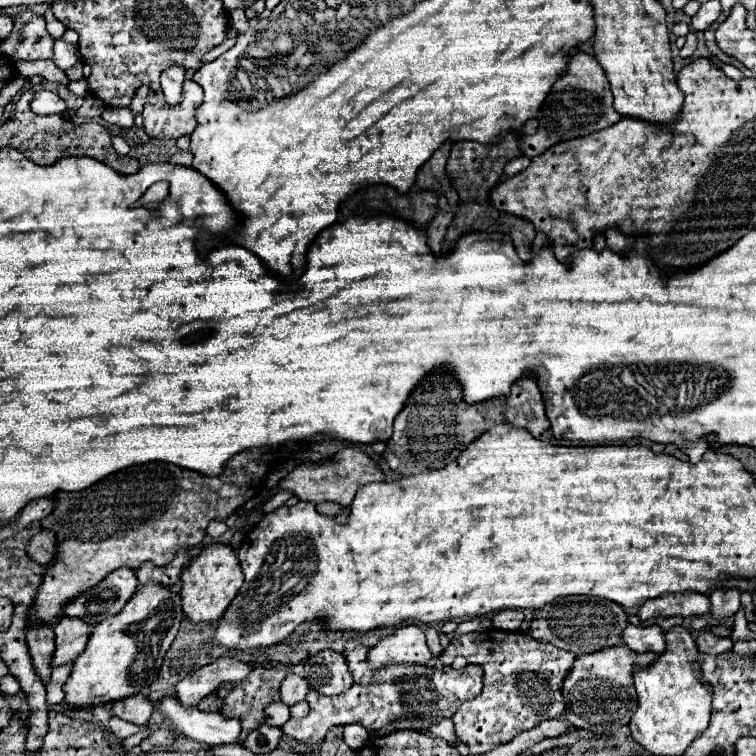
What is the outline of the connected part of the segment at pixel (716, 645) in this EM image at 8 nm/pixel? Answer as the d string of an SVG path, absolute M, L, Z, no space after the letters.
M702 632L696 638L696 644L698 644L700 652L712 654L712 656L718 656L718 654L724 654L724 652L732 650L732 640L730 638L718 638L712 632Z

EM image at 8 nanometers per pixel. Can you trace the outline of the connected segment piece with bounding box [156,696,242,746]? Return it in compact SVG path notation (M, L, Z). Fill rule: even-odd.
M162 698L158 710L172 722L174 730L204 746L224 746L240 742L242 726L236 718L226 718L220 712L200 712L198 708L184 708L178 698Z

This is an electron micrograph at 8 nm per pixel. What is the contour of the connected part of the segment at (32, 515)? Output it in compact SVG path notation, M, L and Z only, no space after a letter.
M52 498L34 500L32 504L28 504L28 506L20 512L20 516L18 516L18 520L16 520L16 526L18 526L18 528L26 528L26 526L28 526L30 522L34 522L34 520L44 520L52 510L54 510Z

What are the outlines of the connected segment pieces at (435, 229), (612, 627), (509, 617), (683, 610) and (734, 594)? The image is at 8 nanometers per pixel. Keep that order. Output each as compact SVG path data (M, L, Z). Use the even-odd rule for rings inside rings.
M438 212L438 216L428 224L426 232L428 232L428 244L430 244L430 250L434 256L440 256L442 252L442 240L444 240L444 234L446 234L446 228L452 220L452 214L446 214L446 212Z
M588 598L584 602L554 600L544 608L534 610L534 620L530 622L528 634L540 642L550 642L556 648L572 650L574 654L588 654L622 642L622 632L628 626L626 614L620 604L604 598Z
M502 610L502 612L496 612L492 616L494 628L510 630L510 632L516 632L520 628L522 620L524 620L524 614L520 610Z
M696 592L684 594L662 594L660 598L648 600L638 608L638 618L648 620L652 616L704 616L708 614L708 596Z
M718 588L710 594L710 614L716 620L732 618L740 610L740 592Z

